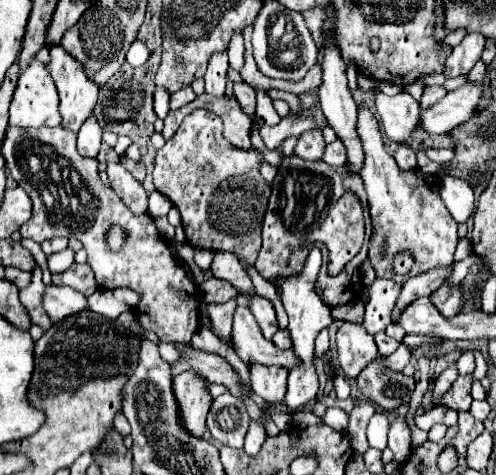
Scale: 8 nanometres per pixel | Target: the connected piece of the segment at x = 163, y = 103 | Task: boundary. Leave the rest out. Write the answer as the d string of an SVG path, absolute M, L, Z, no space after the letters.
M156 87L154 89L154 113L158 119L164 119L168 115L168 109L170 109L170 93L164 91L162 87Z

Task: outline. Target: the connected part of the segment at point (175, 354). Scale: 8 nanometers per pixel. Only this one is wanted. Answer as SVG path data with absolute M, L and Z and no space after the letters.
M160 345L160 355L162 355L162 359L164 361L168 361L172 367L182 359L182 353L176 349L176 347L172 347L172 345Z

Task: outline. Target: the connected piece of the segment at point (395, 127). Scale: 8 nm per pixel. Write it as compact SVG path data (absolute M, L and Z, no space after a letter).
M406 91L394 97L388 97L382 93L376 95L376 109L382 117L386 135L396 143L404 143L420 119L418 101Z

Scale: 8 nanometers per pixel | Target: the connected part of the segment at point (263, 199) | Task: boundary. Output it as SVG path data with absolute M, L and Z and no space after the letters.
M196 109L190 113L176 135L166 141L156 155L154 185L180 211L186 239L192 247L210 251L230 251L248 265L256 263L262 239L260 227L264 207L268 207L270 183L260 175L260 149L238 149L222 137L220 117Z

